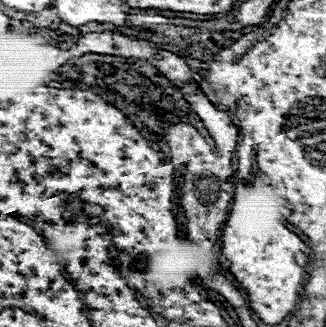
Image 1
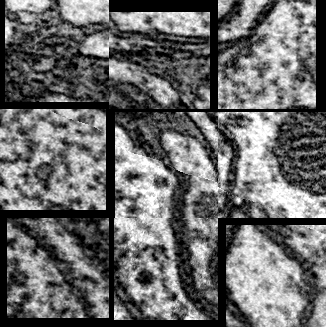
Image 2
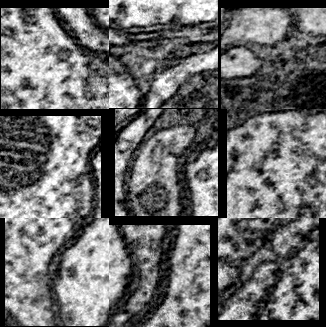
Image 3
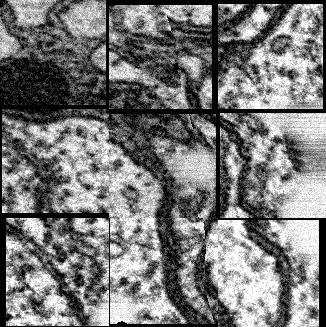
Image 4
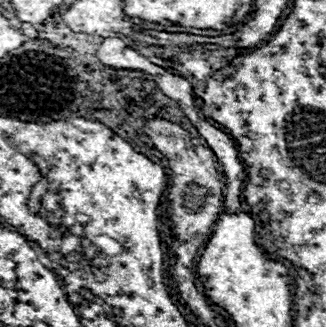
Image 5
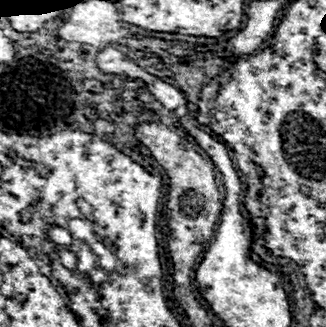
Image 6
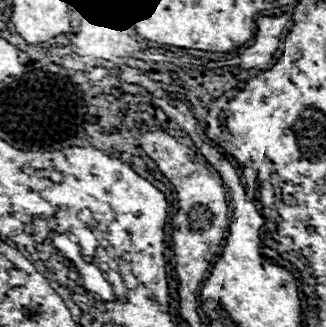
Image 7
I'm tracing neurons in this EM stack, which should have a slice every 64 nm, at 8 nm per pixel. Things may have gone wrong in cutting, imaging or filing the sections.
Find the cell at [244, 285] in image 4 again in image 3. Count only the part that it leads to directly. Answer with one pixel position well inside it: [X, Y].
[96, 274]

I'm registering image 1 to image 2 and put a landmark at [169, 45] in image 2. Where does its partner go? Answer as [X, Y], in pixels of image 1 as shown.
[180, 22]

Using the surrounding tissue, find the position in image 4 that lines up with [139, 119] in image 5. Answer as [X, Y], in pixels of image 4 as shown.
[139, 131]

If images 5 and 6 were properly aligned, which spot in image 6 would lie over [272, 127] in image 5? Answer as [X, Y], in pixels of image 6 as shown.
[269, 134]

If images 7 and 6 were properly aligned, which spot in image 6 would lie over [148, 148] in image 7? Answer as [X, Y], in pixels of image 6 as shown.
[139, 133]

